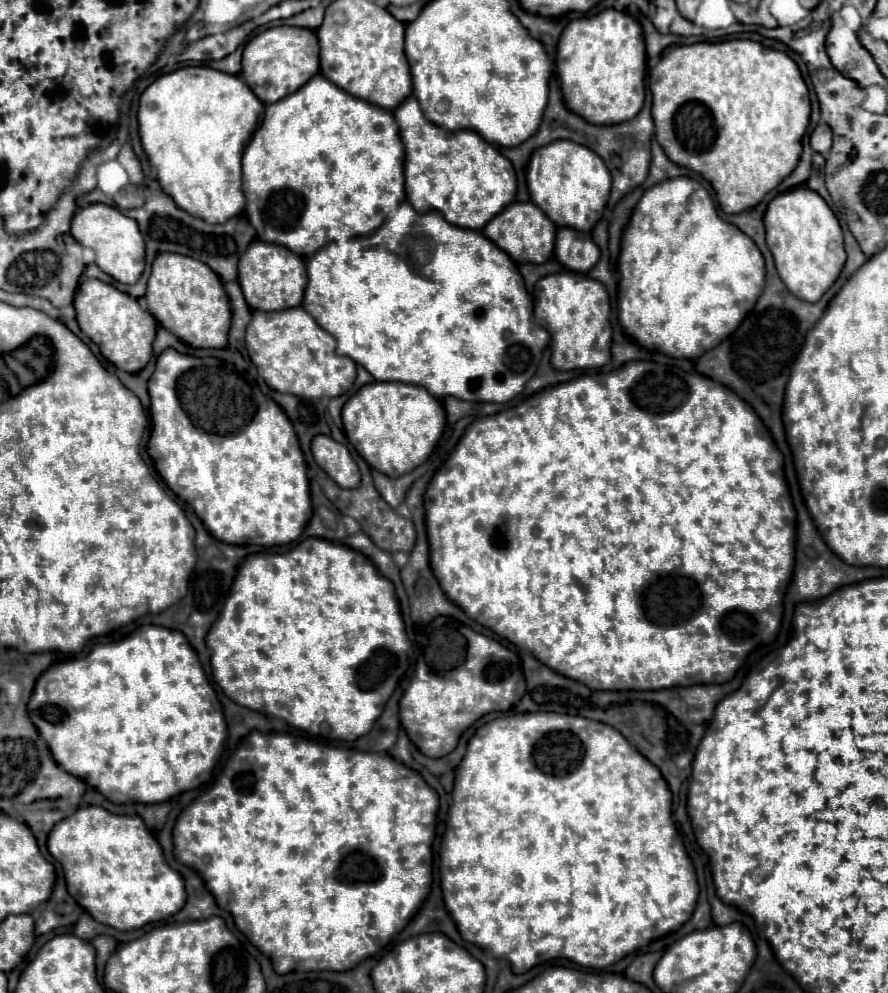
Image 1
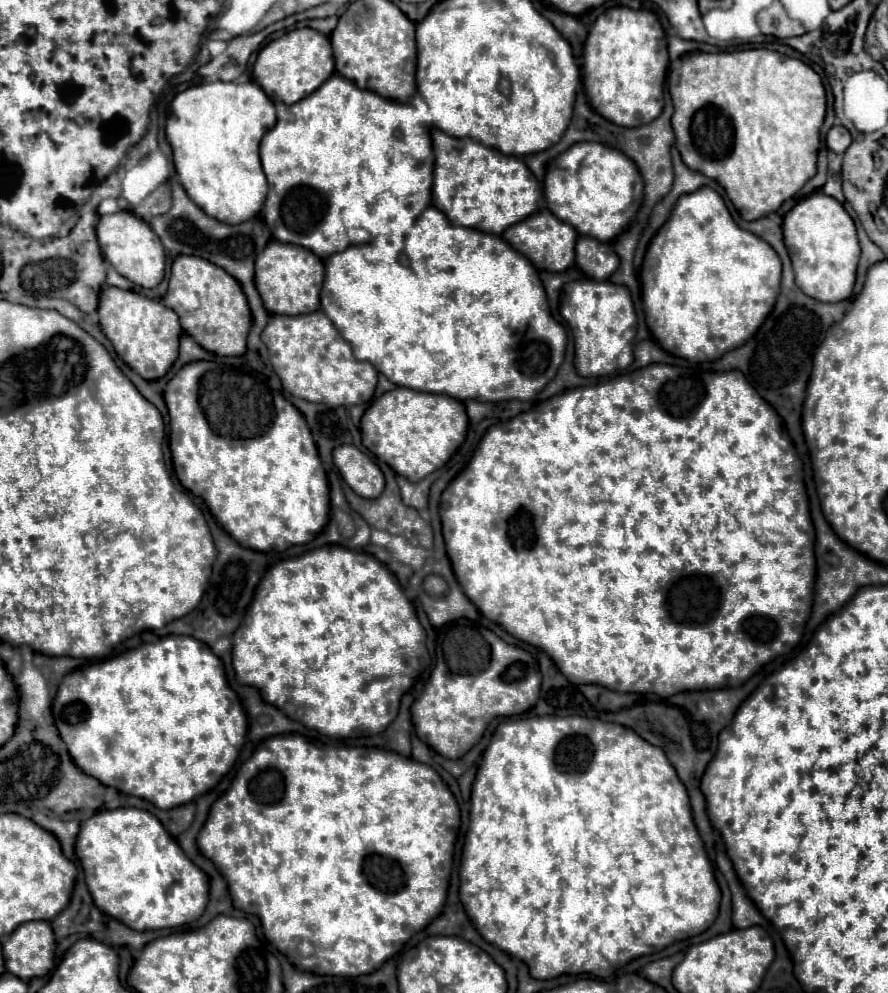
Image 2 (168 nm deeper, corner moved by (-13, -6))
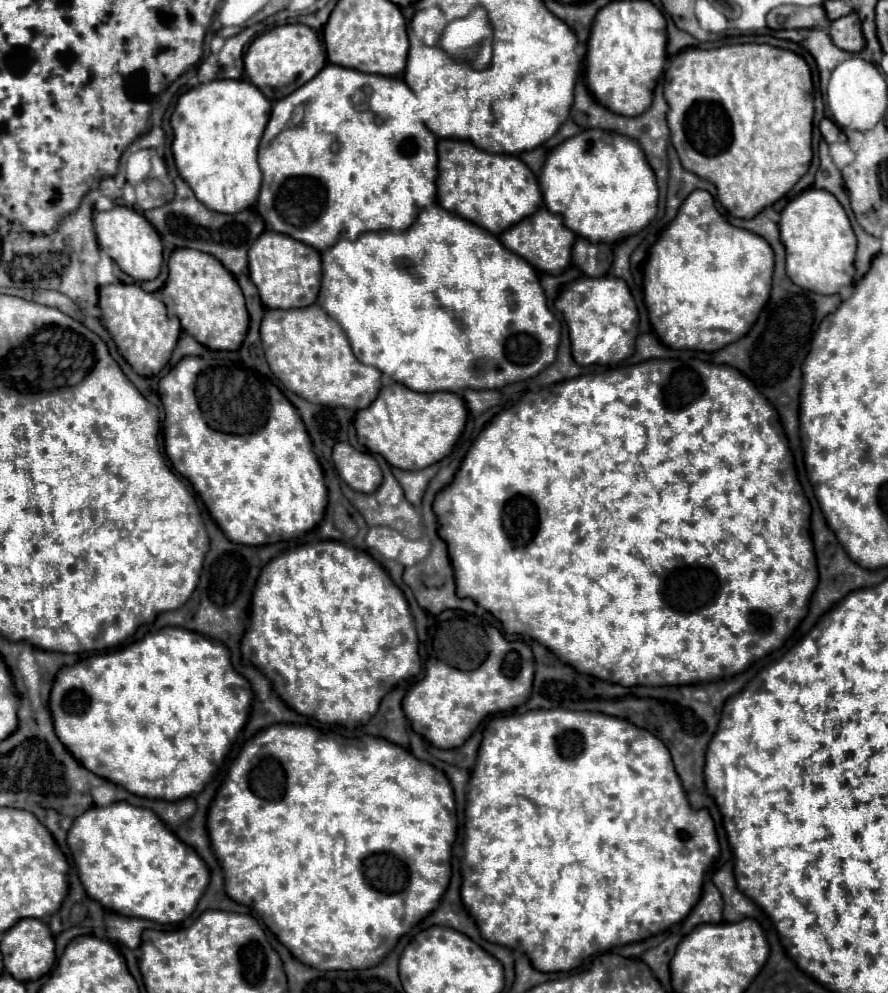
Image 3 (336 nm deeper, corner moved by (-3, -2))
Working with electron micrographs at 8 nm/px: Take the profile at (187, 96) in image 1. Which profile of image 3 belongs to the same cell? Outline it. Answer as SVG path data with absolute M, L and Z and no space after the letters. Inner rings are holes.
M214 80L190 88L178 98L178 104L170 118L170 126L174 130L172 140L174 162L182 180L190 184L194 196L202 204L206 204L206 208L222 214L234 214L250 208L256 202L262 182L262 172L258 168L256 154L268 118L270 118L270 102L262 96L262 92L258 92L258 88L254 88L254 84L246 80Z

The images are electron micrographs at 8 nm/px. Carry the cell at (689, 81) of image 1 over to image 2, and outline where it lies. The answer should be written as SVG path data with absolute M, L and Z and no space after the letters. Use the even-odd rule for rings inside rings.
M750 48L750 50L736 50L736 52L720 52L720 54L706 54L706 52L694 52L684 56L680 60L678 68L672 68L668 74L668 90L674 102L674 116L672 116L672 128L676 134L676 148L682 154L684 164L690 170L702 172L708 178L714 178L728 194L730 202L734 208L740 212L744 220L758 220L770 212L776 212L784 200L792 198L814 174L816 174L816 158L818 158L818 148L820 148L820 126L824 122L824 112L826 112L826 96L824 96L824 86L820 76L802 60L784 56L774 50L766 48Z

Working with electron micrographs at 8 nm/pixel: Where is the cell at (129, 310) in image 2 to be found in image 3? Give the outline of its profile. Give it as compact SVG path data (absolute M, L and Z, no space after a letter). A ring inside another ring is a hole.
M108 284L100 288L100 302L102 310L102 324L110 332L118 352L124 360L134 368L140 376L156 376L170 360L172 350L180 336L180 322L178 318L170 318L166 312L164 302L156 294L144 292L140 286L134 284Z

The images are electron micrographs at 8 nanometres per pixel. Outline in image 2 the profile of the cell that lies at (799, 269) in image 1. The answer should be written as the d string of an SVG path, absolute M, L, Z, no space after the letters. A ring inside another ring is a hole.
M814 192L786 214L782 228L784 244L792 258L792 268L800 290L820 302L840 302L850 298L856 282L860 244L854 220L844 206L824 192Z

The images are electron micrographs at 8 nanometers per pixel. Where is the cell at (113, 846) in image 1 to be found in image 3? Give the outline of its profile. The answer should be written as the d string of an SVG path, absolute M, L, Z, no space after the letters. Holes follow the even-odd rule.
M114 802L110 806L92 806L78 816L68 830L68 846L78 866L78 876L90 898L100 902L106 910L122 916L146 918L160 924L174 924L190 916L208 886L210 872L200 856L182 844L166 824L148 808L138 808L128 802Z

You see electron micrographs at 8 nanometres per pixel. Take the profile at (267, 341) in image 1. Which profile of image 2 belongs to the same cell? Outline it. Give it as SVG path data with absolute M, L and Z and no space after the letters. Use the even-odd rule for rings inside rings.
M322 310L300 316L272 316L262 332L262 342L268 346L274 372L282 380L284 390L292 396L308 402L322 402L332 408L366 404L374 398L378 372L372 364L354 358L350 344Z

